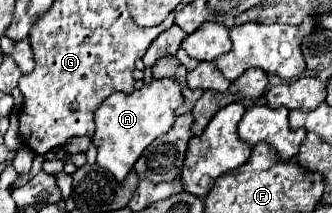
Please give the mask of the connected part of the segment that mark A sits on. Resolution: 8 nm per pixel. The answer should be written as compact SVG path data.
M154 78L150 84L144 84L140 90L134 90L132 94L116 92L100 104L100 108L94 114L96 120L96 134L94 134L94 146L98 150L96 162L110 170L116 180L124 180L126 174L132 170L134 162L140 158L142 150L158 136L166 134L174 124L174 110L182 104L182 92L180 84L176 84L172 78Z

